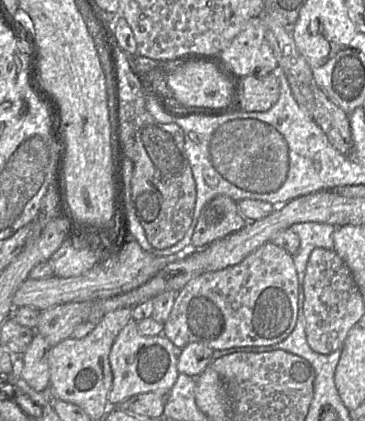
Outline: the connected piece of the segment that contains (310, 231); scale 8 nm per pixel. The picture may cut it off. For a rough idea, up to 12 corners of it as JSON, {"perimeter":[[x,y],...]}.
{"perimeter":[[323,222],[295,223],[289,228],[300,240],[292,255],[298,284],[310,253],[334,250],[337,227]]}

